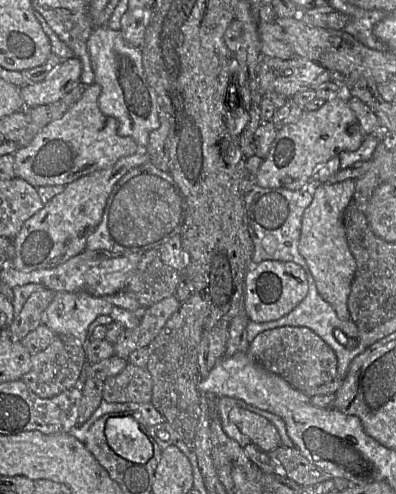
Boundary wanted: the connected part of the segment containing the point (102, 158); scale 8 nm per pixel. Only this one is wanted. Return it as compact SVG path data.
M97 83L88 85L80 99L62 117L42 128L28 145L20 147L15 157L15 176L34 187L64 185L114 164L122 157L139 151L135 140L120 136L115 118L101 112L98 98L101 87Z

